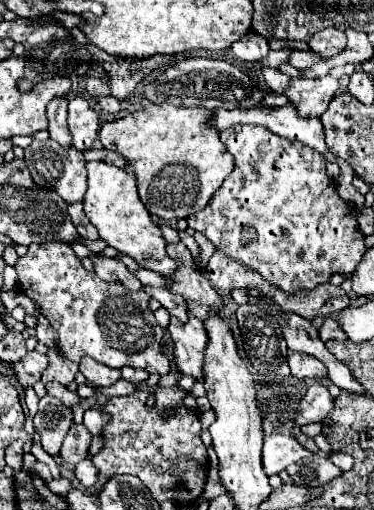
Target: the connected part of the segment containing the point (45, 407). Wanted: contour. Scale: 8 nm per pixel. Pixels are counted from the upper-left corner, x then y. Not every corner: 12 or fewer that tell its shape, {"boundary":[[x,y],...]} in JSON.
{"boundary":[[61,399],[39,401],[35,429],[43,449],[59,455],[73,413]]}

